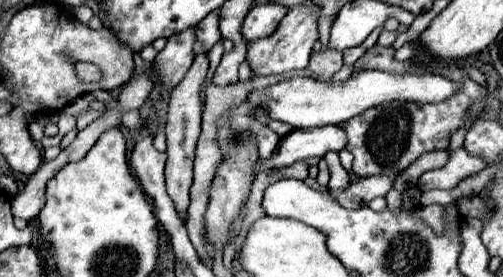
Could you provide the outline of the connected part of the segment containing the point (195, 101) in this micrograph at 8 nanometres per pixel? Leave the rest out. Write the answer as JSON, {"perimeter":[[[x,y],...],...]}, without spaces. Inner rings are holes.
{"perimeter":[[[197,55],[193,67],[183,77],[183,81],[171,91],[169,99],[169,113],[167,113],[167,167],[165,167],[165,181],[167,193],[171,195],[177,211],[187,211],[189,207],[189,187],[193,183],[193,159],[195,159],[195,145],[201,133],[201,101],[199,101],[199,87],[205,81],[209,69],[207,55]]]}

